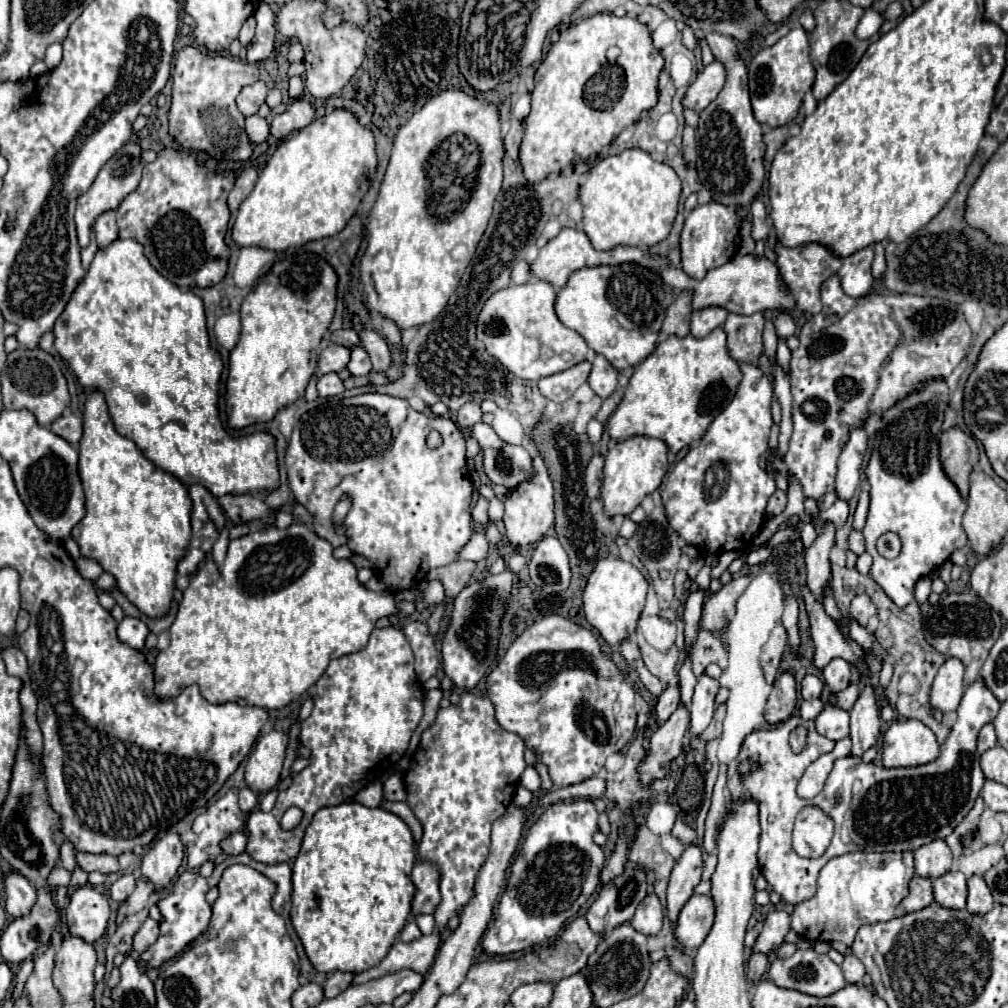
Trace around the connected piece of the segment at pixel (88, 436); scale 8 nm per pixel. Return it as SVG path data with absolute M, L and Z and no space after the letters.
M100 390L86 398L84 436L78 452L86 516L74 526L72 538L80 546L80 556L96 560L104 572L112 574L118 588L140 612L146 616L166 614L172 602L176 564L192 536L188 488L156 468L132 440L116 432Z

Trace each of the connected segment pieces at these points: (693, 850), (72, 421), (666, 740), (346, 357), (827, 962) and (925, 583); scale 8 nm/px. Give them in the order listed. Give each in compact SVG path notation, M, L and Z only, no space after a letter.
M696 844L686 846L682 856L674 864L668 892L666 892L666 908L668 908L668 918L672 922L672 928L676 926L682 906L694 894L700 876L702 876L702 850Z
M70 414L70 416L60 416L58 420L52 422L50 430L58 436L62 436L66 442L70 442L72 446L78 444L80 436L82 436L82 418Z
M680 704L678 710L658 726L658 730L650 738L646 760L640 764L640 780L642 784L650 784L656 778L662 778L668 762L672 762L682 752L682 740L688 730L688 706Z
M330 344L322 350L320 358L318 358L318 376L324 376L328 372L340 372L348 366L350 362L350 350L346 346L340 344Z
M796 950L790 958L776 958L770 964L768 978L790 990L800 990L812 996L830 996L846 986L842 968L834 964L828 954L818 954L816 950Z
M924 576L922 580L918 580L918 584L914 586L914 598L918 604L924 604L928 600L928 594L930 594L930 576Z

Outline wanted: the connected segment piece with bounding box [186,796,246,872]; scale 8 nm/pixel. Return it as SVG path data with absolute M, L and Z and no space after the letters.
M222 796L208 806L206 812L192 824L198 838L186 846L188 868L196 872L202 862L214 860L220 854L220 840L224 840L230 832L240 832L244 824L246 816L238 806L238 796Z

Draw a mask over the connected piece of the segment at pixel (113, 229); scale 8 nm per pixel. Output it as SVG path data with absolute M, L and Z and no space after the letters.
M114 210L98 216L98 220L94 224L94 234L96 234L96 242L98 242L100 250L110 246L118 238L118 226L116 226L116 212Z

